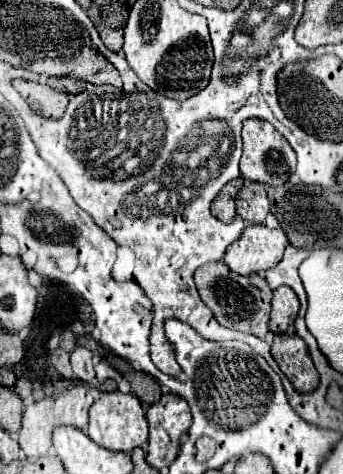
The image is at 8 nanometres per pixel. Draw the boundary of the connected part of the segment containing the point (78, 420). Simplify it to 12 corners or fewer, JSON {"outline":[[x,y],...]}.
{"outline":[[81,382],[25,408],[17,434],[27,456],[45,456],[53,428],[87,426],[93,404]]}

